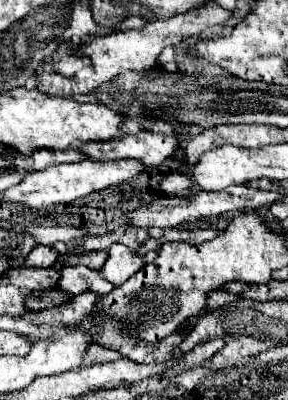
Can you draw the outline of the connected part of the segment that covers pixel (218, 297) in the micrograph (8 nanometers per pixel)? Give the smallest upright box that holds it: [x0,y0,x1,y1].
[209,291,237,309]

